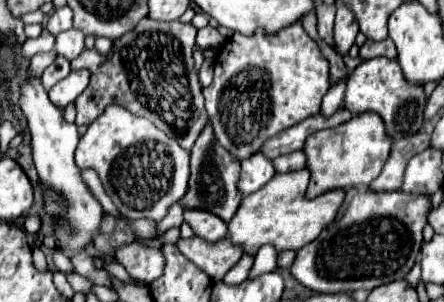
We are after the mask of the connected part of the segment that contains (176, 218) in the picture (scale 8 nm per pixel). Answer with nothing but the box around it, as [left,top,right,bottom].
[160,204,184,230]

